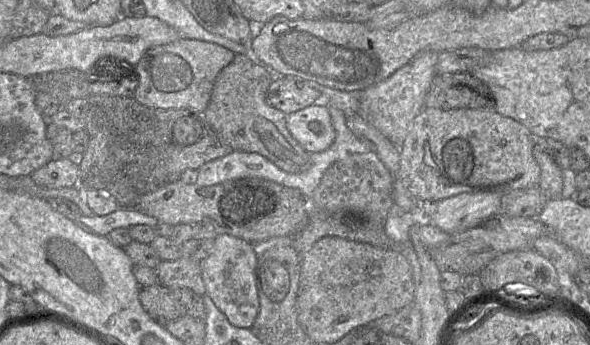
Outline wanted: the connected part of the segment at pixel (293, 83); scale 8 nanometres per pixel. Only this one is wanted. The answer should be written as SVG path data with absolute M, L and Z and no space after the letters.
M282 77L270 84L266 102L289 115L314 104L321 95L319 85L299 77Z

